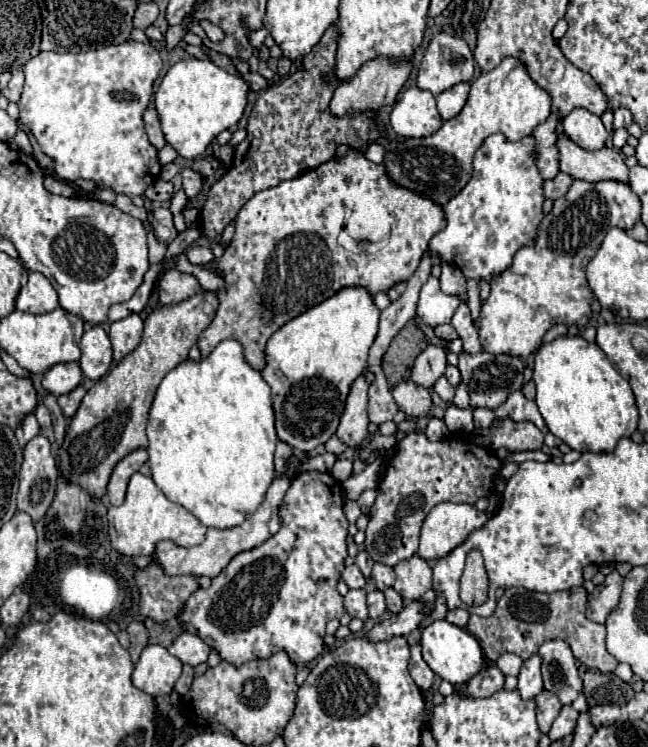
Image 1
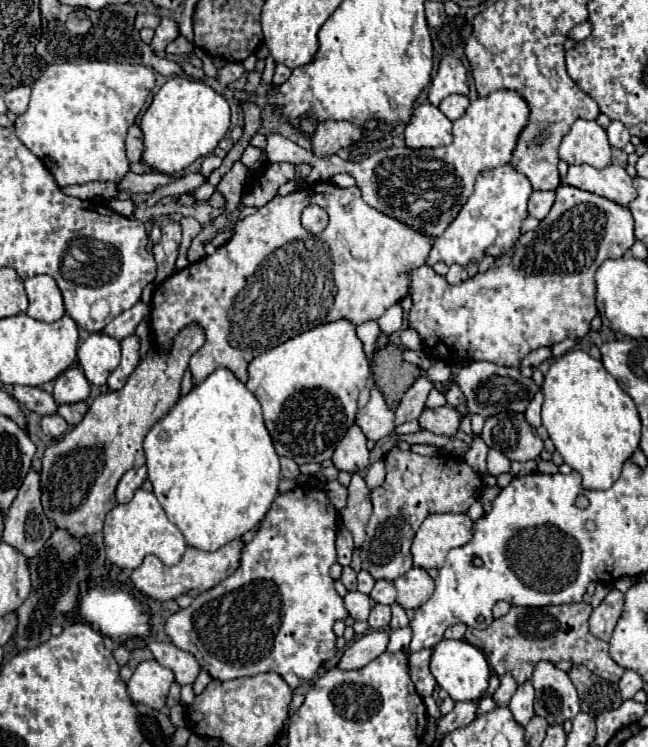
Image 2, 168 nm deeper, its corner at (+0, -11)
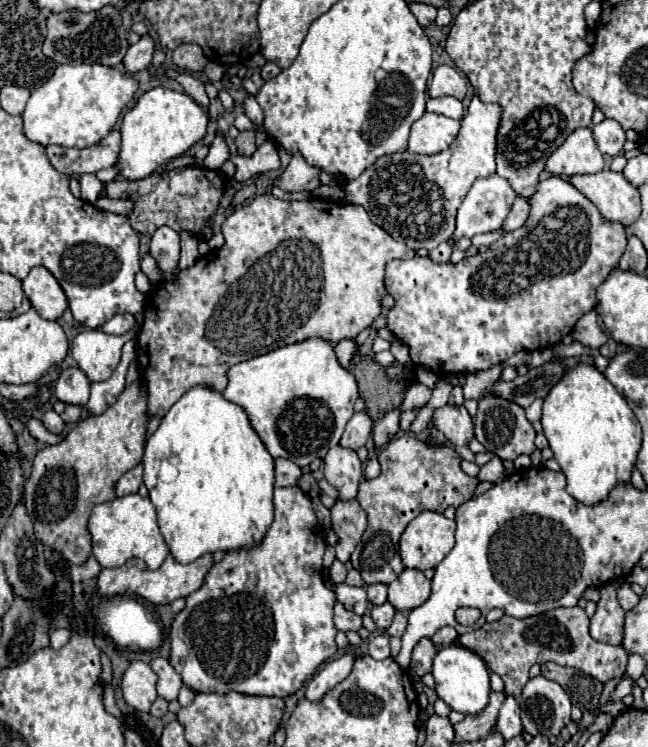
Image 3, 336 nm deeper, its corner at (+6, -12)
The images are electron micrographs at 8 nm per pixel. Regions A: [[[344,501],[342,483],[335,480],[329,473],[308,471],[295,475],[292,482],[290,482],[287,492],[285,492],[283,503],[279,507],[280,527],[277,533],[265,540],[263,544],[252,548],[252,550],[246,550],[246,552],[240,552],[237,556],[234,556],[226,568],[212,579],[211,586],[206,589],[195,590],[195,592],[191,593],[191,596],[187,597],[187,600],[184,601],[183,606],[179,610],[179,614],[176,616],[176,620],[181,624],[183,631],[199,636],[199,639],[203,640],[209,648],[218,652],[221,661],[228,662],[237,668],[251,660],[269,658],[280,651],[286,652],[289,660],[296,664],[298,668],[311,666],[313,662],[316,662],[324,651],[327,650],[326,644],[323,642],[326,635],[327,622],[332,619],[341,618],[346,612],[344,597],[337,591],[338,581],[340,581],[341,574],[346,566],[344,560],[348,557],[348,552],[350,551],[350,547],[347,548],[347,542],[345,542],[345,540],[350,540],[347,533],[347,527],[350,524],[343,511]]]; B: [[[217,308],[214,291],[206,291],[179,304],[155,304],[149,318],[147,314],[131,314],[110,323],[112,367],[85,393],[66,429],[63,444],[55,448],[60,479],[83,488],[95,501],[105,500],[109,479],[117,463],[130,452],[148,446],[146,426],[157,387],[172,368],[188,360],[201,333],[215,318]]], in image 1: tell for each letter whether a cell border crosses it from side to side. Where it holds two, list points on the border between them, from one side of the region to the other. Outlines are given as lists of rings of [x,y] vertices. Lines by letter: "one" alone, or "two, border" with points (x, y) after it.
A: one
B: two, border (145, 316), (143, 319), (143, 331), (138, 344), (120, 360), (113, 362)

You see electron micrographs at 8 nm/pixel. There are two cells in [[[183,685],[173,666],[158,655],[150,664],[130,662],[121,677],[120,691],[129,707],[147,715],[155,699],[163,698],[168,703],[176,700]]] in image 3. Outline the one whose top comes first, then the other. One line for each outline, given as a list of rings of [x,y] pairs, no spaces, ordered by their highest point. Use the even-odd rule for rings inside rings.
[[[157,656],[150,666],[157,674],[157,694],[166,702],[176,700],[181,687],[184,685],[181,676],[175,672],[173,666],[164,657]]]
[[[143,661],[130,662],[121,677],[120,689],[129,707],[133,707],[139,715],[141,712],[147,715],[158,698],[157,674],[150,664]]]

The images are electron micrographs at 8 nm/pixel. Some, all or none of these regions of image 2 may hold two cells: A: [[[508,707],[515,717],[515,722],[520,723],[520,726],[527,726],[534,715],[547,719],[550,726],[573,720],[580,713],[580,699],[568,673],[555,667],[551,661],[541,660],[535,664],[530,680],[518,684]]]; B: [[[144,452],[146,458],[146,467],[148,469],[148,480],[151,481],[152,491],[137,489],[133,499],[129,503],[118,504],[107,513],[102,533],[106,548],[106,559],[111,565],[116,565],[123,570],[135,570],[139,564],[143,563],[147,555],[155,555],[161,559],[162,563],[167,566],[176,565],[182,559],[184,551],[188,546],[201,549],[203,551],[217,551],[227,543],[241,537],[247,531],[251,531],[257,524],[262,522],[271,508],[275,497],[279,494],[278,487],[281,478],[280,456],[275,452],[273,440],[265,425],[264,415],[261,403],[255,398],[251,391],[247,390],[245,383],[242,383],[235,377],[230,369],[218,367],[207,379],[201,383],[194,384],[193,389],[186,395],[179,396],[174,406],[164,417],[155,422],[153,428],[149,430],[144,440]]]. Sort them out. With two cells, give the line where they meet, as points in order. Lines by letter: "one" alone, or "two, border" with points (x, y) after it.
A: two, border (531, 680), (531, 685), (534, 688), (534, 714)
B: two, border (152, 491), (166, 516), (180, 530), (188, 545)

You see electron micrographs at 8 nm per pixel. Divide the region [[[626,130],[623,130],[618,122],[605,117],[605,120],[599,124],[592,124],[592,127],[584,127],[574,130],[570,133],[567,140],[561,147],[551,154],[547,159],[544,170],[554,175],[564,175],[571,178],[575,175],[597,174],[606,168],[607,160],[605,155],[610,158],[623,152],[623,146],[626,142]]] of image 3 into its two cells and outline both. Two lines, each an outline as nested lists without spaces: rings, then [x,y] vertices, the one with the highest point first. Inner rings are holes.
[[[605,117],[599,124],[592,124],[592,136],[600,152],[610,158],[623,152],[626,142],[626,130],[623,130],[618,122]]]
[[[591,127],[579,128],[551,154],[544,170],[558,176],[565,174],[569,178],[597,174],[607,166],[604,157],[593,139]]]

